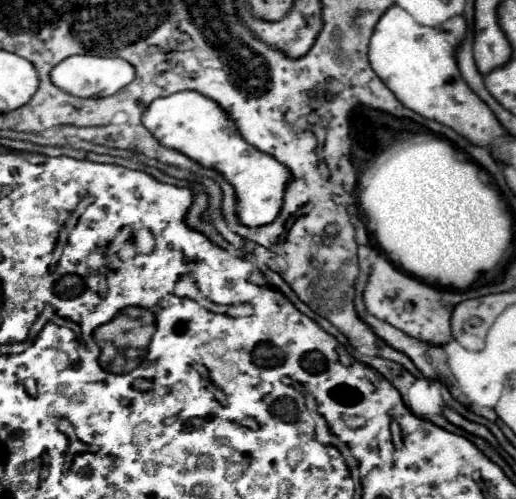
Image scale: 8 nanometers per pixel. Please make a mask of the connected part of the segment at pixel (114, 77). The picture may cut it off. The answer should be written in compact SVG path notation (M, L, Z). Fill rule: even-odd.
M69 56L63 62L59 62L51 70L51 82L61 88L67 94L79 96L79 98L93 98L93 96L111 96L131 84L135 80L135 68L123 58L103 58L103 56Z

